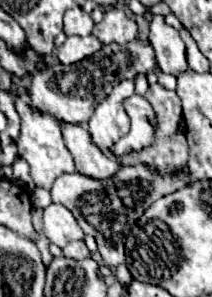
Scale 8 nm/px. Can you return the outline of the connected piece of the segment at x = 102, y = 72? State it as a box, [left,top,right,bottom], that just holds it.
[28,41,154,125]

